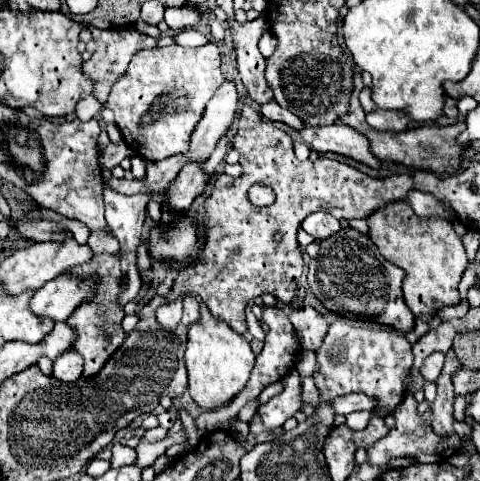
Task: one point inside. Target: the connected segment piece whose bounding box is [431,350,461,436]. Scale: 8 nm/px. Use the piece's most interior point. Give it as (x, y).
(443, 419)

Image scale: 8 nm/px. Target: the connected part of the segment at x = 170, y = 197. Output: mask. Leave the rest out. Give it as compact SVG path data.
M189 162L181 168L181 174L173 180L167 190L167 202L173 206L173 214L189 210L193 200L201 196L209 184L211 176L205 172L205 162Z

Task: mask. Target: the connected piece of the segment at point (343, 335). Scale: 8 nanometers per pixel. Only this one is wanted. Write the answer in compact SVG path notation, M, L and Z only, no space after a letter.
M345 322L329 324L329 332L317 350L317 370L313 374L315 386L323 398L363 392L377 402L377 408L393 412L405 396L405 378L413 366L413 350L403 332L351 326Z

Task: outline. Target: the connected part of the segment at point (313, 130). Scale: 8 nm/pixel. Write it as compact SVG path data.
M335 122L329 126L303 126L299 136L321 154L335 152L365 162L371 168L379 168L379 160L369 152L369 142L365 134L345 126L343 122Z

